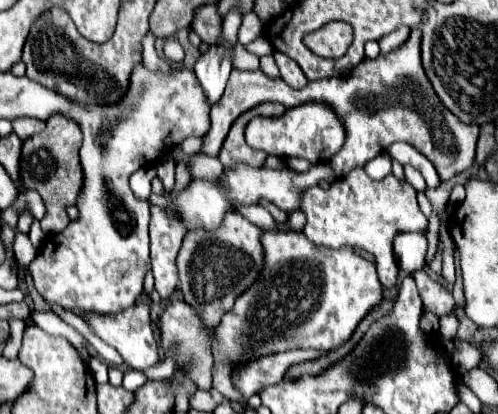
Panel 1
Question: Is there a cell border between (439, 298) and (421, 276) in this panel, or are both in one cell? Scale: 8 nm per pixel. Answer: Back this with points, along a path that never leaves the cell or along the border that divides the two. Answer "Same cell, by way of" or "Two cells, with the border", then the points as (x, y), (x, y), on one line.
Same cell, by way of (433, 287)

